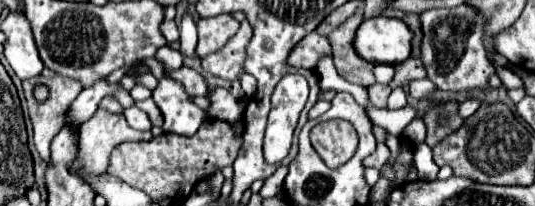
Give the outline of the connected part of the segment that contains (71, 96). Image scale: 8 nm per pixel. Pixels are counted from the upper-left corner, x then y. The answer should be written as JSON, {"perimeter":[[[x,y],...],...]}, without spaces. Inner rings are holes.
{"perimeter":[[[55,74],[53,78],[45,78],[45,76],[35,76],[35,78],[27,78],[23,80],[23,92],[27,98],[27,108],[29,108],[29,118],[33,122],[33,140],[35,140],[35,148],[41,154],[41,158],[49,164],[49,144],[53,140],[53,136],[59,132],[59,128],[63,126],[63,118],[67,108],[71,106],[71,102],[79,96],[79,92],[83,90],[83,86],[67,76]],[[35,84],[47,84],[49,86],[49,100],[43,104],[37,104],[33,98],[31,88]]]}

